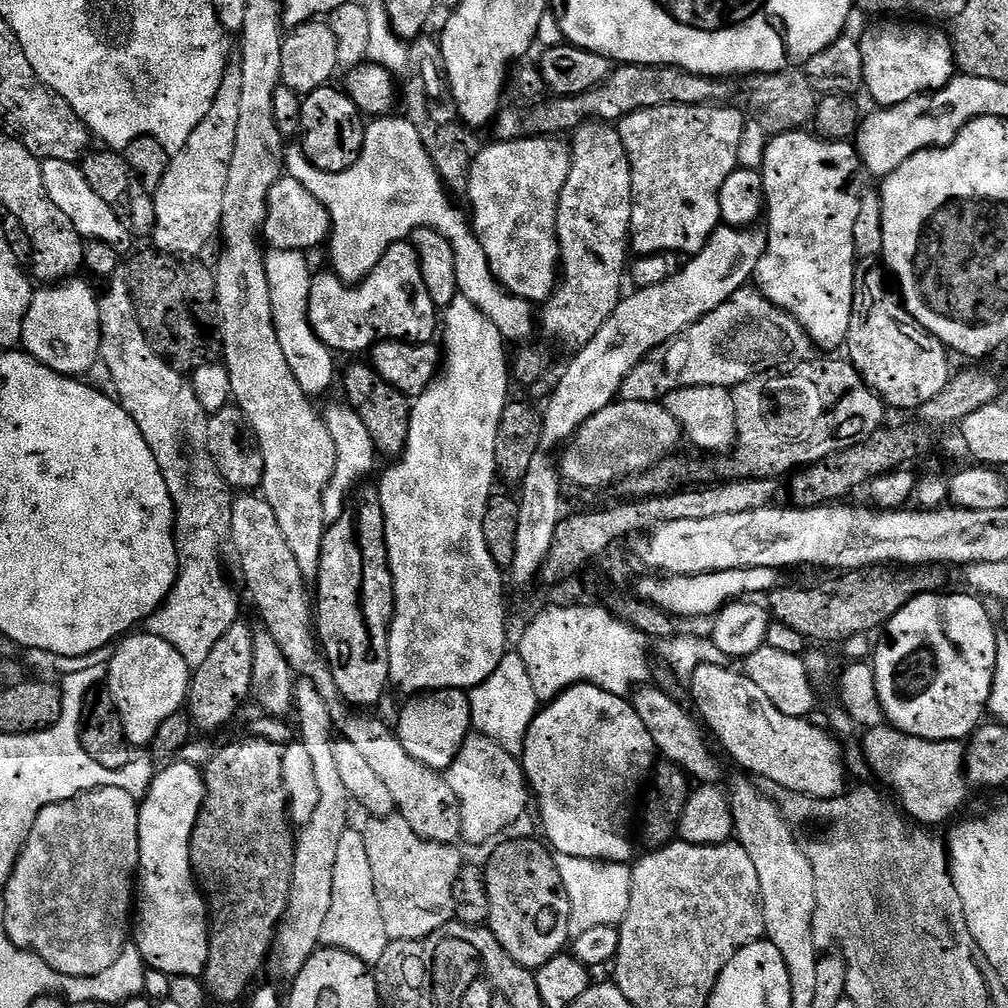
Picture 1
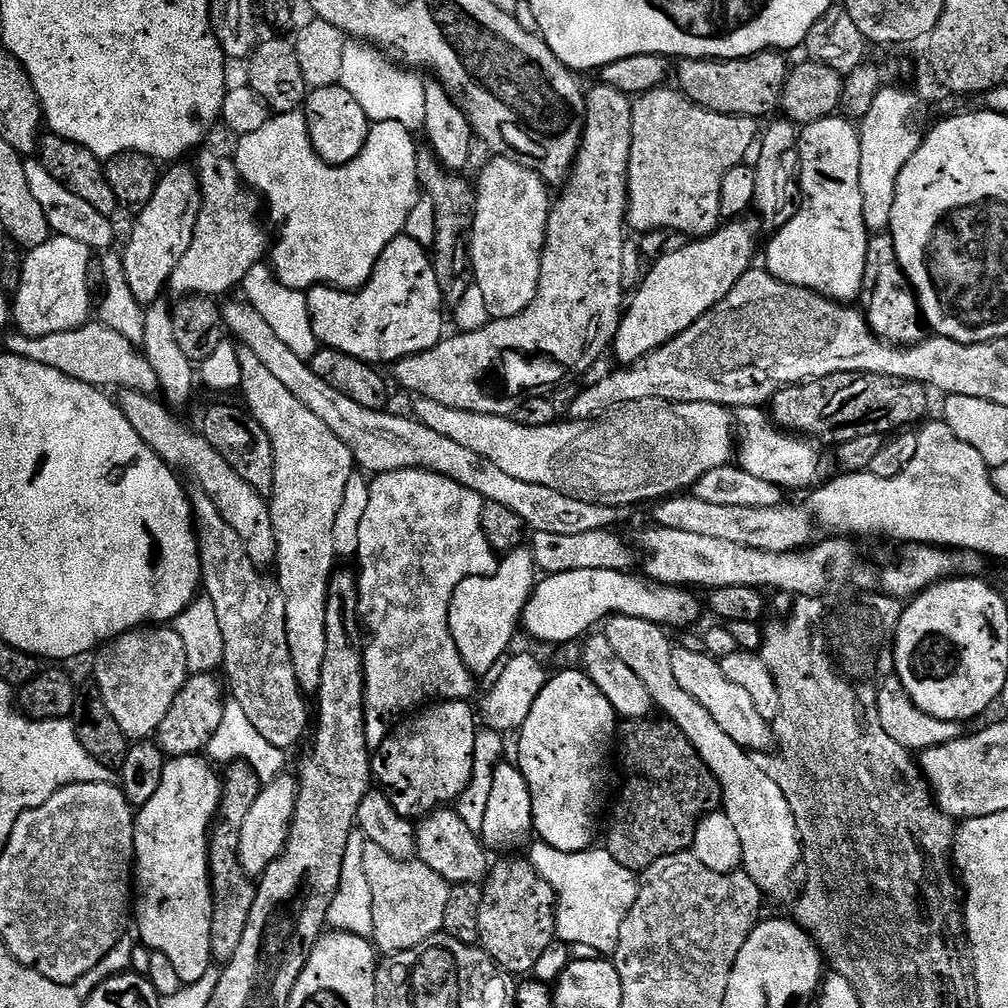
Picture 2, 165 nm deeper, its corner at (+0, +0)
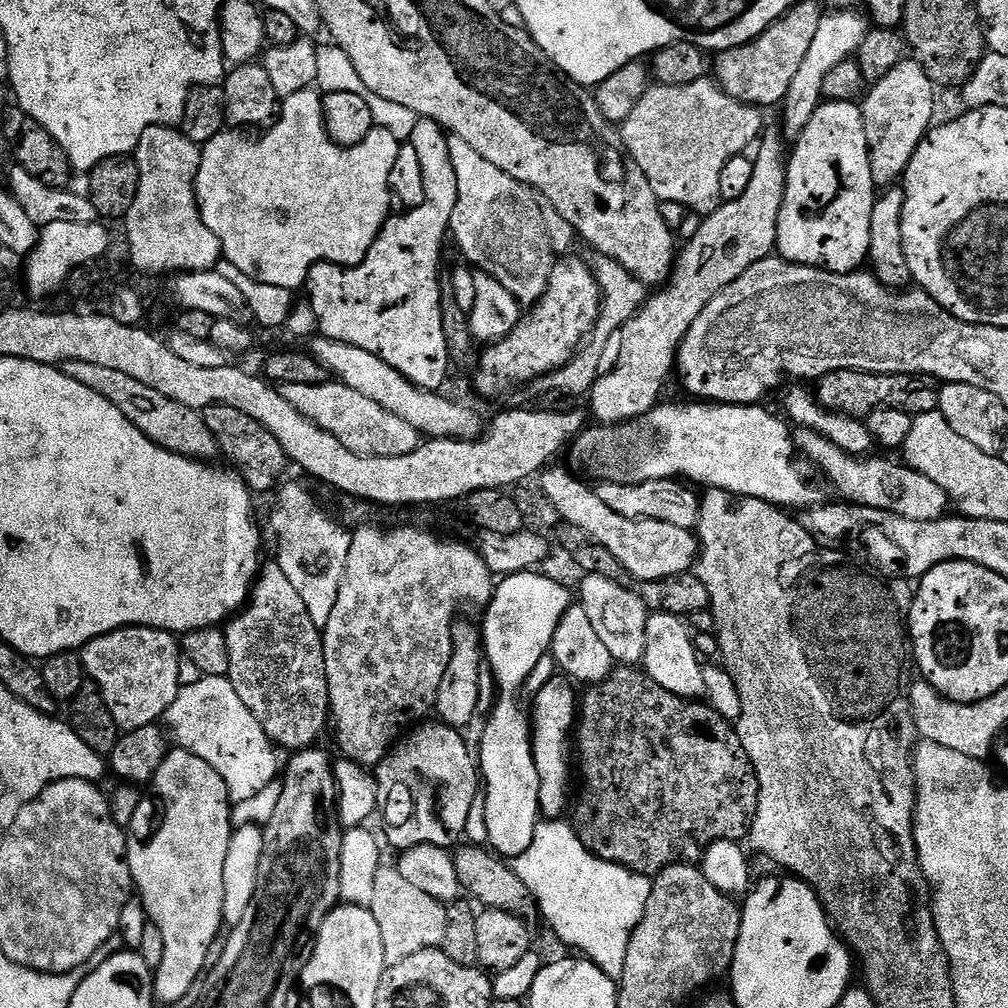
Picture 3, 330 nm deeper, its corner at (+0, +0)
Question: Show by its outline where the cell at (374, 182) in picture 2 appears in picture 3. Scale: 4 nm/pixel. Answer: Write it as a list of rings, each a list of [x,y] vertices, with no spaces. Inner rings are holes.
[[[315,87],[283,97],[276,123],[261,135],[265,135],[261,140],[256,140],[251,144],[244,137],[247,135],[231,131],[219,132],[217,136],[210,138],[208,144],[203,145],[200,166],[196,175],[196,205],[200,208],[202,222],[206,222],[206,226],[210,226],[214,238],[218,238],[223,259],[227,263],[233,264],[238,270],[242,270],[242,274],[246,274],[246,278],[254,278],[254,282],[293,290],[303,289],[307,285],[308,272],[315,264],[340,264],[344,268],[352,268],[356,264],[361,264],[366,258],[370,246],[374,246],[382,226],[387,222],[394,208],[388,183],[390,182],[390,170],[394,170],[394,162],[398,159],[401,141],[396,140],[394,134],[390,134],[390,130],[374,126],[370,130],[370,134],[366,134],[366,138],[360,144],[349,148],[343,148],[341,144],[336,144],[328,137],[328,131],[324,125],[324,102],[321,93]]]

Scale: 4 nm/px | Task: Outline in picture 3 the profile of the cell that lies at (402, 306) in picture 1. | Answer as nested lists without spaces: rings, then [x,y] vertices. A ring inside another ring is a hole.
[[[417,119],[410,143],[422,165],[422,186],[426,186],[422,206],[389,215],[361,264],[352,268],[315,264],[306,285],[306,301],[313,308],[319,335],[367,350],[428,392],[443,389],[450,369],[442,330],[440,251],[458,202],[458,174],[450,162],[448,137],[438,122]]]

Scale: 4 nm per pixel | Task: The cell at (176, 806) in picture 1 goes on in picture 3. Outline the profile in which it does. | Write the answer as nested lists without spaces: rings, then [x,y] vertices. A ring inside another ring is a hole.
[[[183,750],[169,751],[168,757],[158,766],[155,776],[150,781],[150,787],[146,795],[141,799],[138,811],[134,814],[134,822],[126,829],[128,837],[128,865],[132,871],[132,883],[141,903],[144,904],[144,910],[147,913],[147,919],[162,930],[162,942],[166,945],[166,950],[162,954],[162,966],[154,969],[154,996],[157,1001],[164,1004],[180,1004],[190,994],[190,986],[194,986],[205,975],[208,963],[206,954],[210,954],[210,942],[214,942],[221,935],[220,928],[224,924],[224,883],[222,882],[222,870],[226,870],[226,854],[230,850],[230,838],[234,831],[232,822],[233,805],[230,803],[229,792],[226,782],[219,777],[218,771],[213,766],[208,765],[198,758],[192,752]]]

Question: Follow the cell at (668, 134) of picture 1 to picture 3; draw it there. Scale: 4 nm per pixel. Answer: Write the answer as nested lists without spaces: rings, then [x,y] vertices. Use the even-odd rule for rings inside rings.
[[[709,78],[690,82],[690,86],[649,87],[618,135],[659,200],[680,203],[692,214],[707,214],[722,203],[719,182],[726,162],[761,135],[766,121],[760,116],[761,109],[730,98]]]

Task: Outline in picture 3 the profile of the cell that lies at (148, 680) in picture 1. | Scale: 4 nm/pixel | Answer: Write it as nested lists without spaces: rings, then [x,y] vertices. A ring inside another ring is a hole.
[[[119,628],[94,638],[82,649],[87,679],[100,688],[114,722],[124,732],[133,732],[157,723],[180,693],[182,648],[171,632],[157,628]]]

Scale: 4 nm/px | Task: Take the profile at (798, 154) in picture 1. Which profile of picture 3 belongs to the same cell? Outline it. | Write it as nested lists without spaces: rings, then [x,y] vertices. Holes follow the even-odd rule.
[[[822,102],[806,130],[794,142],[786,160],[788,177],[784,187],[782,210],[778,214],[776,247],[780,259],[791,264],[824,268],[846,274],[865,267],[870,250],[870,214],[874,214],[878,189],[870,170],[870,154],[864,129],[864,113],[856,102]]]

